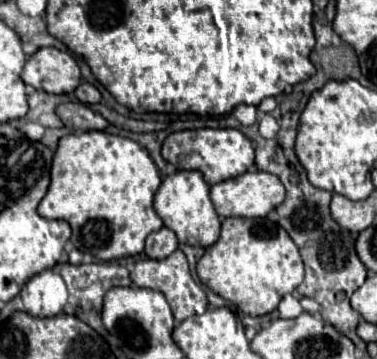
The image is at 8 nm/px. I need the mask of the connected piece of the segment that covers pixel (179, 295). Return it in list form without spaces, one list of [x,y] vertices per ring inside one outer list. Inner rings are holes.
[[[176,249],[172,255],[168,255],[162,261],[156,261],[156,259],[140,259],[140,261],[136,261],[134,269],[130,273],[130,279],[138,287],[148,287],[148,289],[156,289],[156,291],[164,293],[166,301],[172,307],[172,313],[174,313],[176,321],[184,321],[184,319],[188,319],[192,315],[202,315],[206,311],[206,307],[208,307],[206,293],[192,279],[186,255],[180,249]]]

